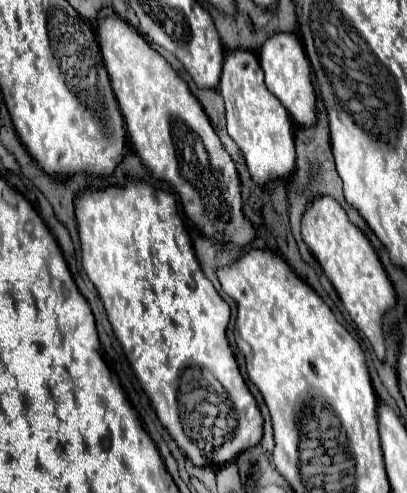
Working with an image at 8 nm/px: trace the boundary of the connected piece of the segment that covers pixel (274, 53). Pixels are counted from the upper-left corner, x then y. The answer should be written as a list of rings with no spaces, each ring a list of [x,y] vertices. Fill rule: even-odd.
[[[274,32],[266,38],[260,50],[260,66],[266,74],[266,88],[284,104],[298,126],[312,126],[316,122],[314,88],[310,82],[310,64],[296,34]]]

